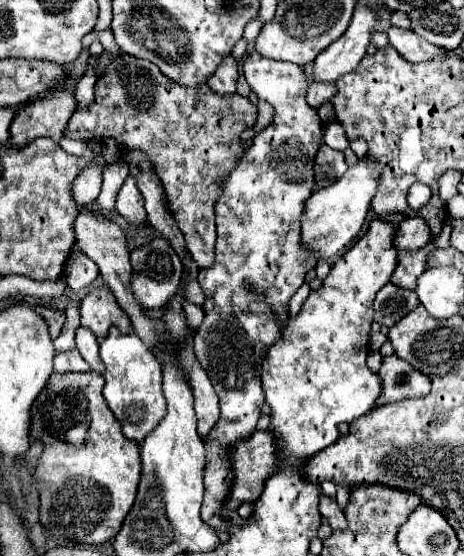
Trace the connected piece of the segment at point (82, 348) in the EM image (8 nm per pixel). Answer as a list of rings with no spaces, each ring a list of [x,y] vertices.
[[[80,327],[78,329],[78,335],[76,335],[76,347],[80,351],[80,355],[86,359],[86,363],[92,367],[92,371],[96,373],[104,373],[104,363],[98,355],[98,341],[94,337],[94,333],[86,327]]]

